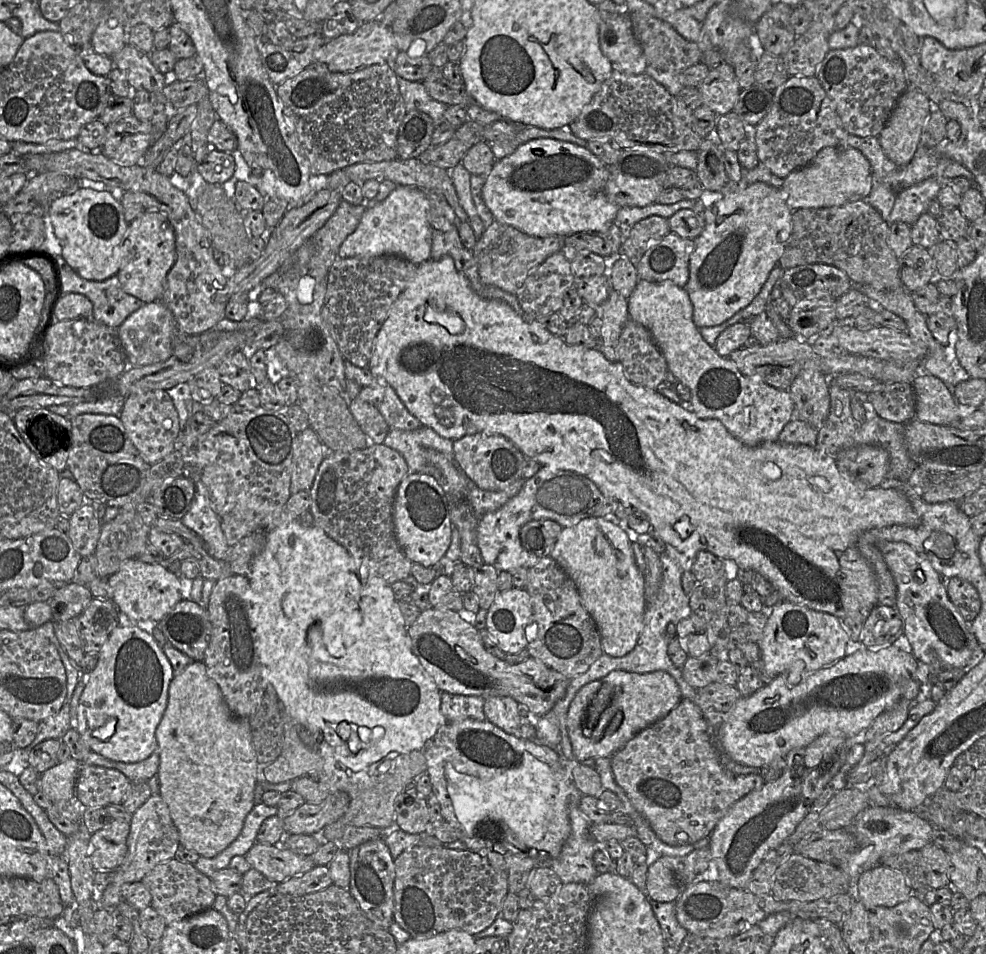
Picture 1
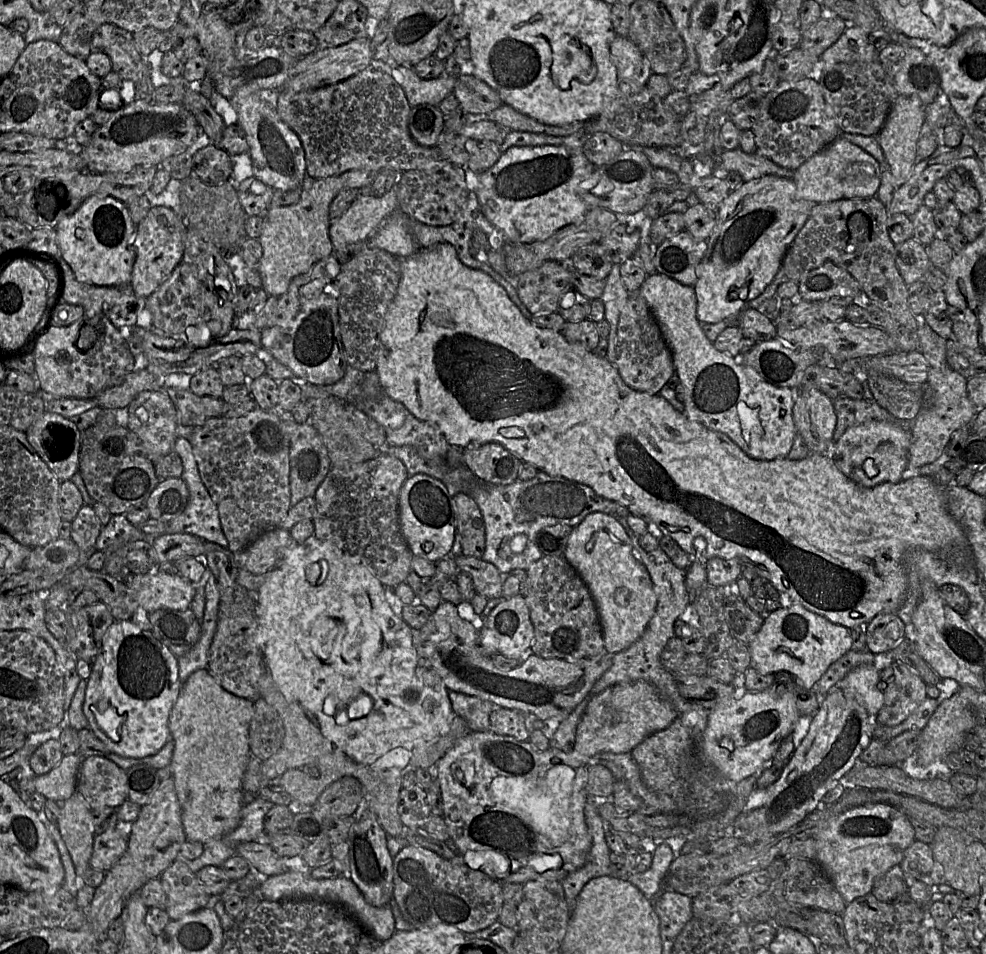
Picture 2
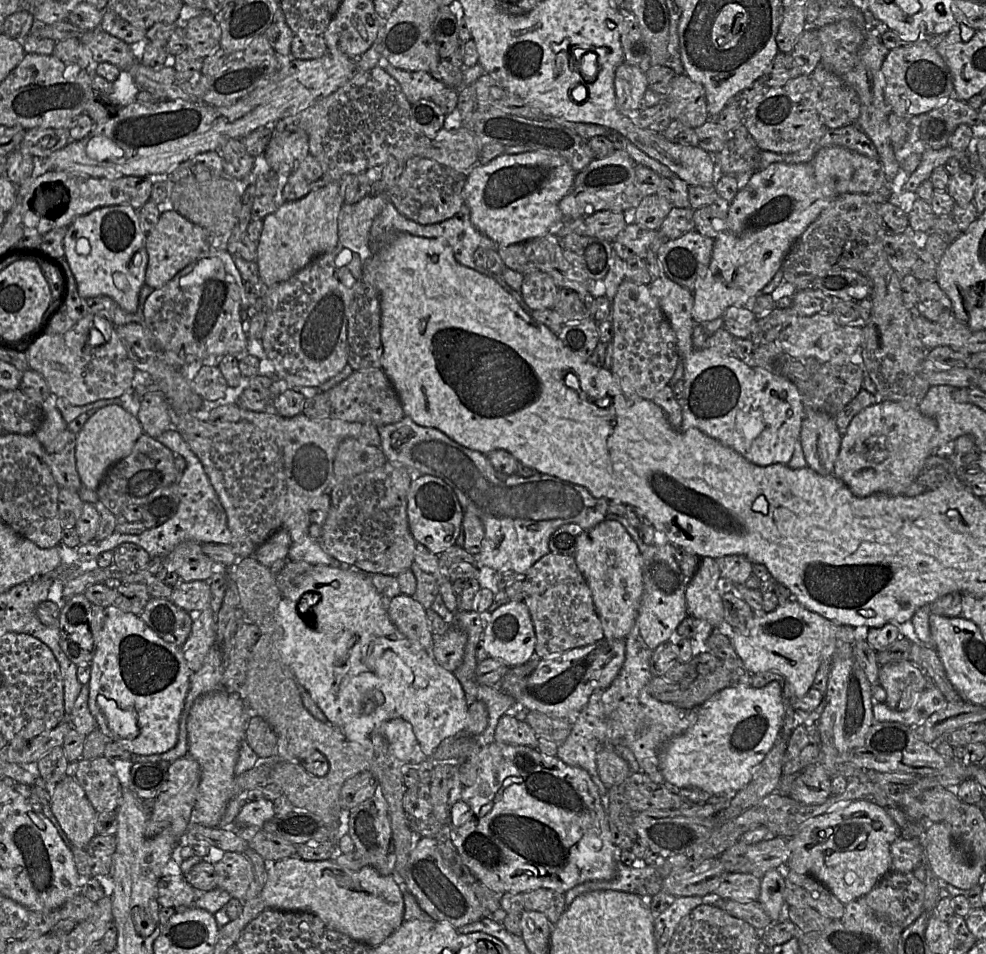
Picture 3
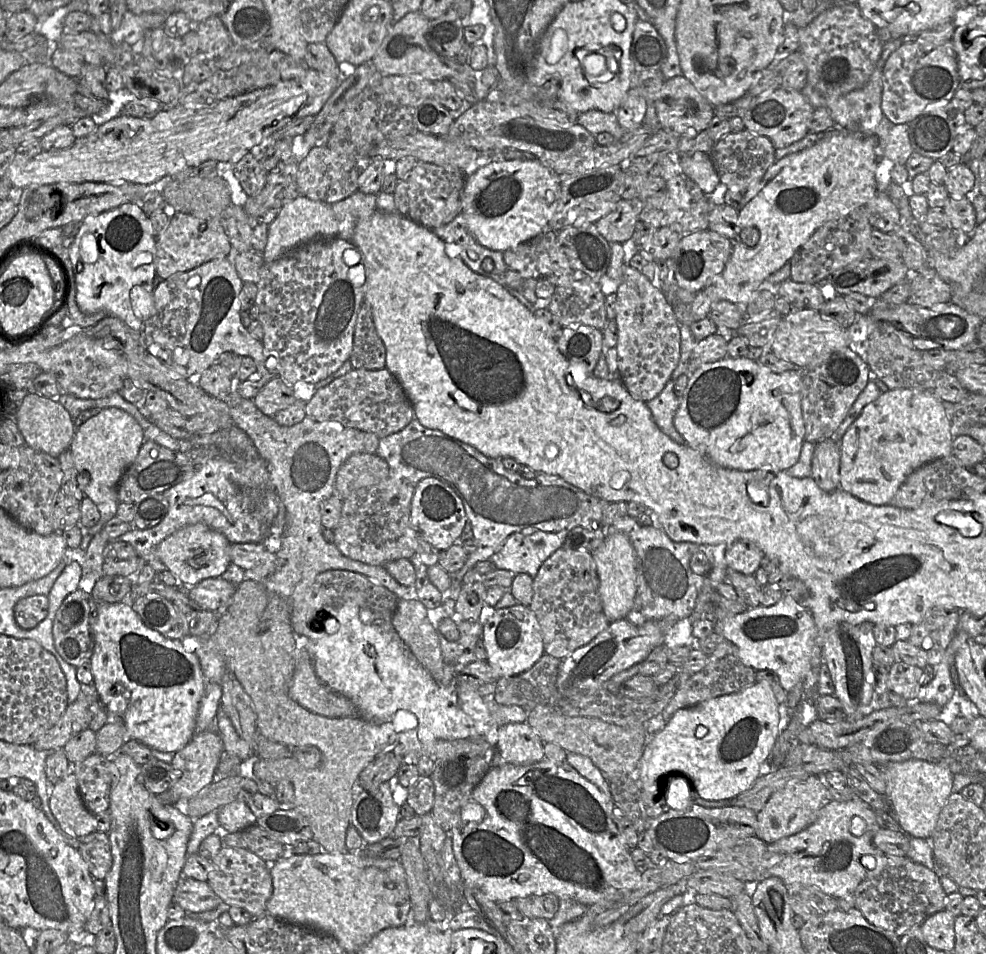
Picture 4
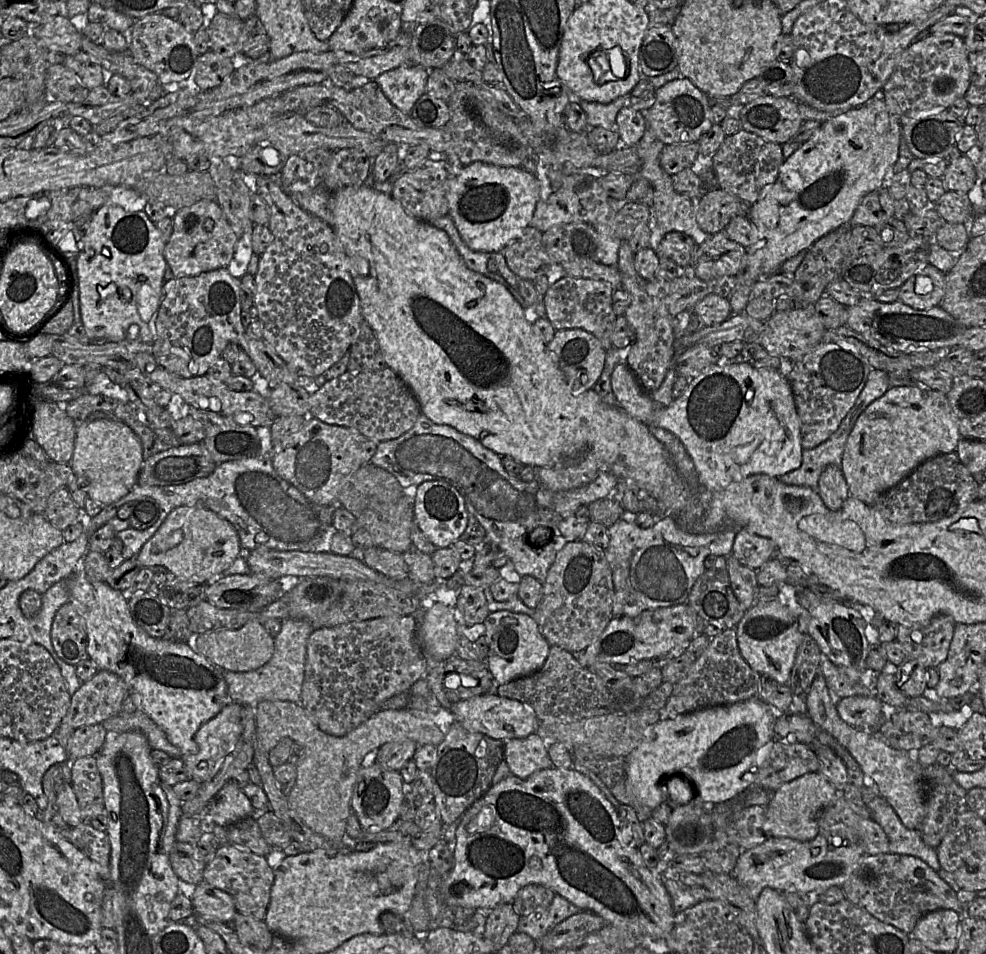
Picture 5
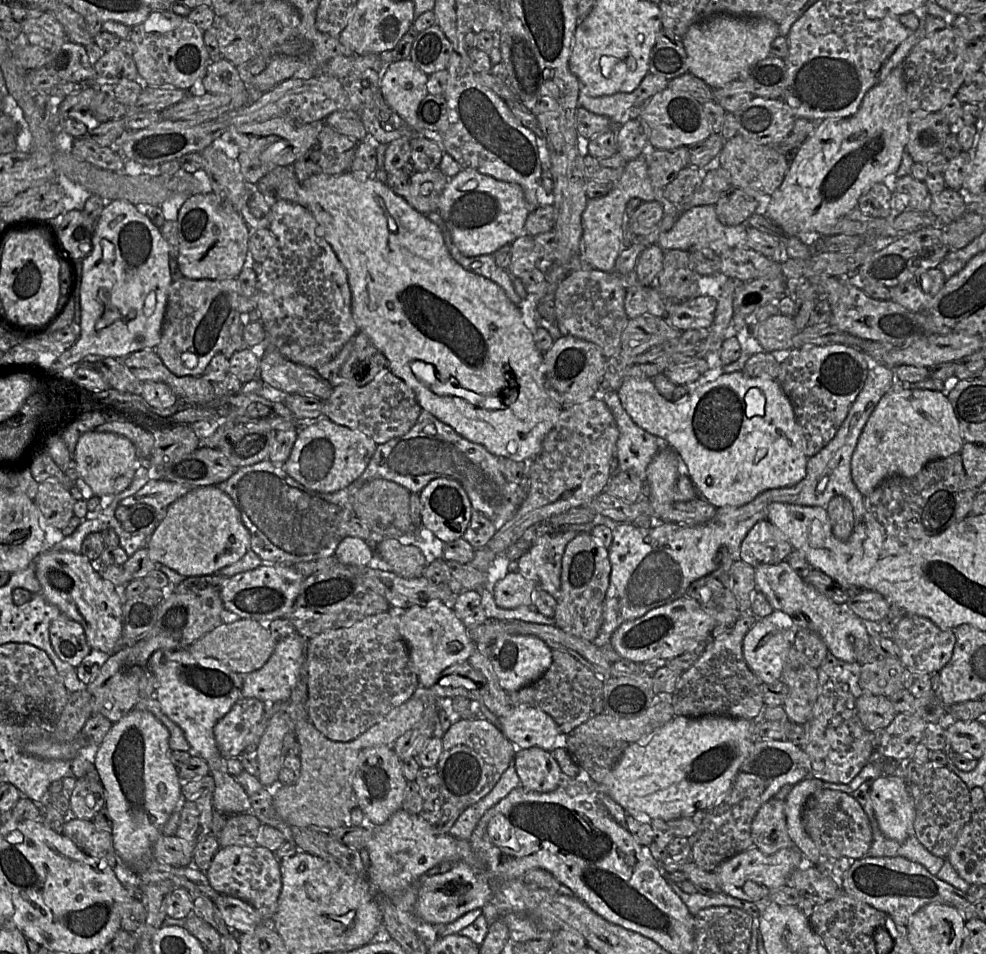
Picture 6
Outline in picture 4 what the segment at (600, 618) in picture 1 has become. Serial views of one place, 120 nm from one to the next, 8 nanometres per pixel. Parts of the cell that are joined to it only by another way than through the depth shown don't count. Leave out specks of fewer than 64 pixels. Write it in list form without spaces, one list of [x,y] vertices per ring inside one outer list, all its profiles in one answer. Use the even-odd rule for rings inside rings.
[[[617,532],[606,535],[592,553],[598,577],[598,595],[608,622],[626,618],[636,594],[635,553],[628,536]]]

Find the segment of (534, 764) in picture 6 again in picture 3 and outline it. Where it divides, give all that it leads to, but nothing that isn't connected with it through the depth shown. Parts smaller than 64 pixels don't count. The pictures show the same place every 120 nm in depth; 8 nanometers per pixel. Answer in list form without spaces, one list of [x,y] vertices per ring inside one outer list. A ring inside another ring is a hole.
[[[503,715],[495,729],[495,742],[517,746],[527,746],[537,749],[538,736],[524,721],[512,716]]]

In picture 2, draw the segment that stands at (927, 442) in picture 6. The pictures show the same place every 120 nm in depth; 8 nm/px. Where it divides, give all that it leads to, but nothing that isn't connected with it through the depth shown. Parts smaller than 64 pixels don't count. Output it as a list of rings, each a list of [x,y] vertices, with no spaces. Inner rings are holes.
[[[870,420],[849,427],[833,442],[830,457],[845,476],[860,486],[870,488],[881,483],[896,483],[907,478],[910,438],[910,432],[902,425]]]

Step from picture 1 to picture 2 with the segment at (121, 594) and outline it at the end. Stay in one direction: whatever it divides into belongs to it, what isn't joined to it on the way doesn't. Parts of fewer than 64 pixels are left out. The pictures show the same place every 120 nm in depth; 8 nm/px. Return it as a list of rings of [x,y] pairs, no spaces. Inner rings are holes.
[[[157,571],[130,574],[125,582],[135,592],[139,606],[146,613],[158,609],[186,611],[196,591],[196,584],[183,577]]]

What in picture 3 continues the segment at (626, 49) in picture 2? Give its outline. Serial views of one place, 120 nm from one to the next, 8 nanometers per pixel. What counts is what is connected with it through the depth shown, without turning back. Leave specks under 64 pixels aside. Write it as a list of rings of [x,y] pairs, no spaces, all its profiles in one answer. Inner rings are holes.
[[[626,62],[615,71],[615,95],[620,111],[636,111],[643,106],[643,97],[648,88],[645,72]]]

